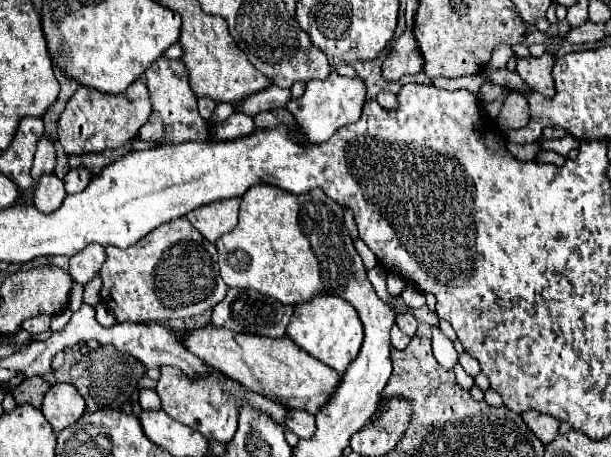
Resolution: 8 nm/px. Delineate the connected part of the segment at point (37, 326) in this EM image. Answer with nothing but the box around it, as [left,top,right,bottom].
[23,314,51,336]

